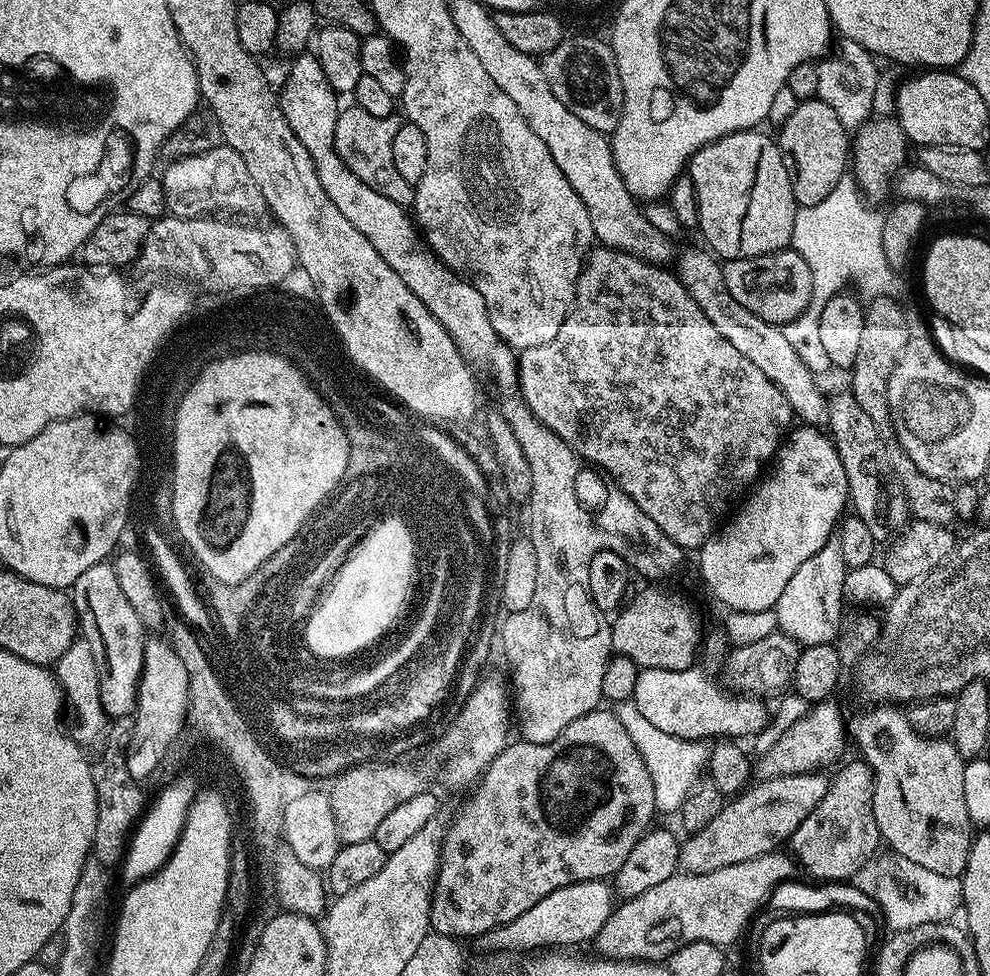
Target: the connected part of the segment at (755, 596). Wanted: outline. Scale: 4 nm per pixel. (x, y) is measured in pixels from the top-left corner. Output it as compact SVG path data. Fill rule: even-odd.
M812 426L798 428L796 440L783 441L771 465L772 473L770 468L751 495L731 513L729 524L713 532L698 549L700 576L713 598L725 604L725 609L733 612L775 609L782 590L786 590L786 582L794 578L794 570L806 558L814 558L833 539L845 515L848 483L838 450L825 433L824 436L820 433L823 431Z

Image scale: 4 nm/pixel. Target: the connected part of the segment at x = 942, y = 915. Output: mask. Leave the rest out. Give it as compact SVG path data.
M905 863L900 876L912 888L903 888L892 876L884 876L876 884L874 895L880 903L883 922L889 924L892 932L910 930L923 924L942 924L953 919L961 911L964 899L964 886L960 876L943 876L915 864Z

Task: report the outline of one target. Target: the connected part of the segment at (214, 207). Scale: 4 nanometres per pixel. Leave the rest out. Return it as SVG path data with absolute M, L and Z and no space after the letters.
M228 145L171 161L166 167L160 179L166 194L165 207L175 219L201 219L215 214L246 214L245 217L258 218L256 216L267 211L265 198L251 177L246 162Z

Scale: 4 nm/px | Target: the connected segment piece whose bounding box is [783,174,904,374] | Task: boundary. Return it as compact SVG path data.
M846 174L838 186L830 190L830 195L822 198L822 202L815 206L797 207L796 210L791 247L810 266L812 293L806 310L802 310L802 314L798 314L798 318L789 324L783 325L783 330L798 358L802 358L809 370L817 374L832 368L830 357L826 355L818 335L818 318L822 318L822 306L826 306L830 298L841 295L848 283L856 284L855 291L868 292L869 297L889 296L891 300L903 297L901 273L890 266L886 250L882 250L883 215L868 208L867 203L869 201L856 184L855 176Z

